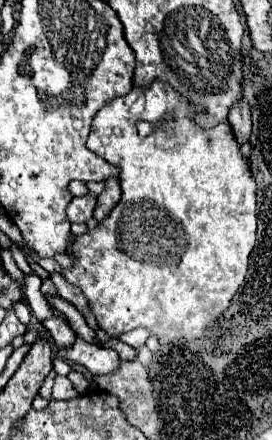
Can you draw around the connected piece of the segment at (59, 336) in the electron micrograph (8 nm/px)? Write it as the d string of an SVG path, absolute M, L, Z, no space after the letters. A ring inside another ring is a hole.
M56 316L56 318L48 318L48 320L44 320L42 324L44 324L44 328L48 330L48 334L50 334L50 338L54 340L54 344L56 344L58 350L62 350L62 348L70 348L70 346L74 344L74 340L76 340L76 332L74 332L74 330L60 318L60 316Z

